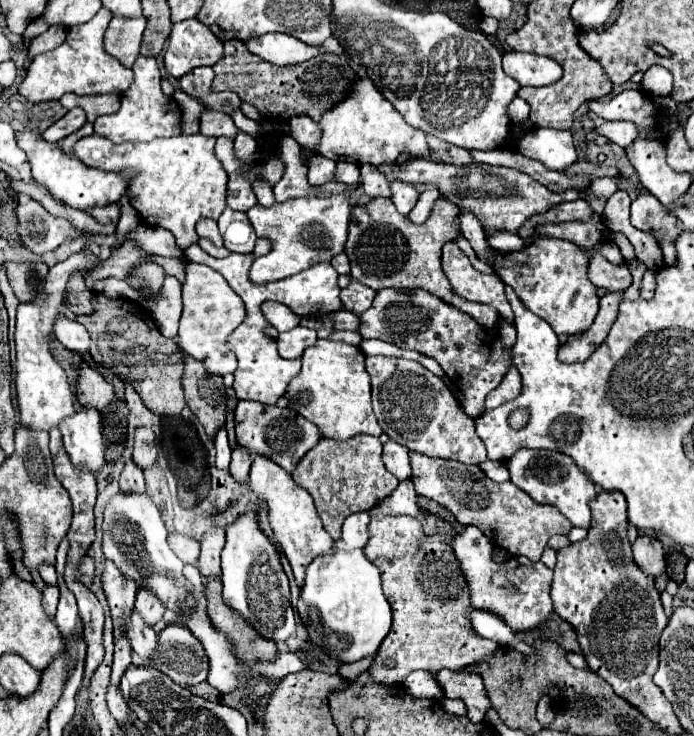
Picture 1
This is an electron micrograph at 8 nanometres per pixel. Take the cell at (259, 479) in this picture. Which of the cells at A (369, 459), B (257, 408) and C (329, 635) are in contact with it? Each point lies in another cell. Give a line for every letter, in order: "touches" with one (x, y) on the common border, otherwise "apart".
A: touches (314, 507)
B: touches (274, 463)
C: touches (313, 559)

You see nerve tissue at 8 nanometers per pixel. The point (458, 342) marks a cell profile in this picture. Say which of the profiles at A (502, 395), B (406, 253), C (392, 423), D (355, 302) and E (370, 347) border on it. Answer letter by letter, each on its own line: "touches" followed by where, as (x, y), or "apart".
A: touches (496, 386)
B: touches (441, 300)
C: touches (464, 410)
D: touches (370, 306)
E: touches (379, 340)

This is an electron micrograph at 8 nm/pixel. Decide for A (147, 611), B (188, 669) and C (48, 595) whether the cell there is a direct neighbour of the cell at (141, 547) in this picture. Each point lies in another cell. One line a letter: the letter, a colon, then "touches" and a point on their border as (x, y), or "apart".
A: touches (155, 598)
B: touches (176, 624)
C: apart

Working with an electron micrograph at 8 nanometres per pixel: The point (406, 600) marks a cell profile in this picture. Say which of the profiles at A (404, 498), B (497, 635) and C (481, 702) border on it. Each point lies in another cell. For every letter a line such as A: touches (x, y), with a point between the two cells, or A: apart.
A: touches (398, 514)
B: touches (488, 638)
C: touches (448, 668)

